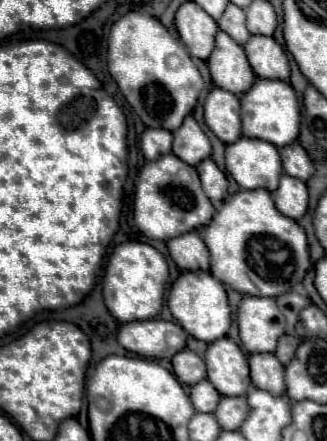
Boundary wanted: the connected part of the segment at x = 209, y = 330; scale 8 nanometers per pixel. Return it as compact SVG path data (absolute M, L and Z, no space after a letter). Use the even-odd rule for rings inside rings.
M208 271L182 273L172 283L172 289L168 295L168 309L174 315L174 319L182 325L182 329L186 329L186 333L206 343L212 343L218 337L224 337L232 323L232 309L230 309L224 285L216 281Z

